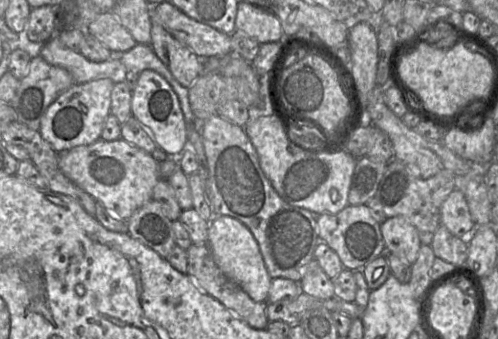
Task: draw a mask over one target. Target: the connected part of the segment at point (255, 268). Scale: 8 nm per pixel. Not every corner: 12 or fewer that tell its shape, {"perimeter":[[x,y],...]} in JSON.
{"perimeter":[[229,216],[209,223],[219,269],[255,302],[272,278],[247,226]]}

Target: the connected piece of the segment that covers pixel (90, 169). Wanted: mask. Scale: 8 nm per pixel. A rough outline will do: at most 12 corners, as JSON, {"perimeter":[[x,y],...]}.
{"perimeter":[[123,139],[58,153],[66,177],[122,220],[160,163]]}

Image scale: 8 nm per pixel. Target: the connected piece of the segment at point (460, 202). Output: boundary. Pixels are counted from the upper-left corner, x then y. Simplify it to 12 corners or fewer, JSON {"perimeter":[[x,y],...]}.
{"perimeter":[[463,193],[440,207],[440,226],[461,239],[475,230]]}

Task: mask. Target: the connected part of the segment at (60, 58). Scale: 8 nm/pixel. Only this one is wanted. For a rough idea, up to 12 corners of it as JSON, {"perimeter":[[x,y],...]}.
{"perimeter":[[55,35],[40,55],[66,69],[75,83],[117,75],[121,61],[88,60]]}

